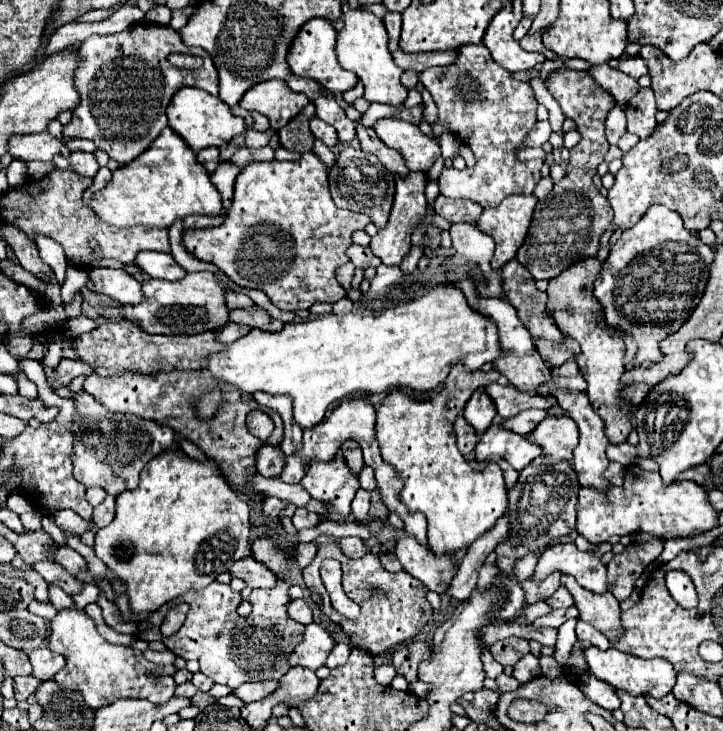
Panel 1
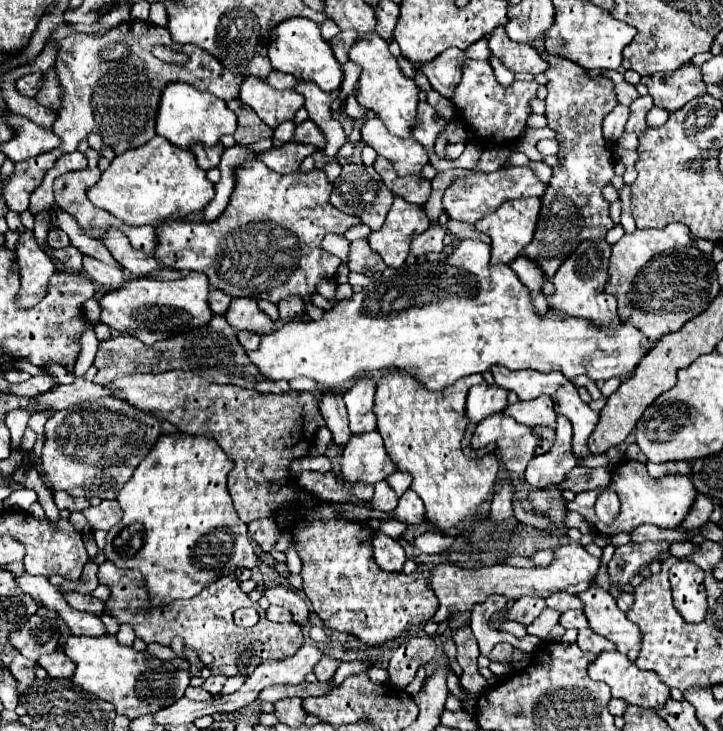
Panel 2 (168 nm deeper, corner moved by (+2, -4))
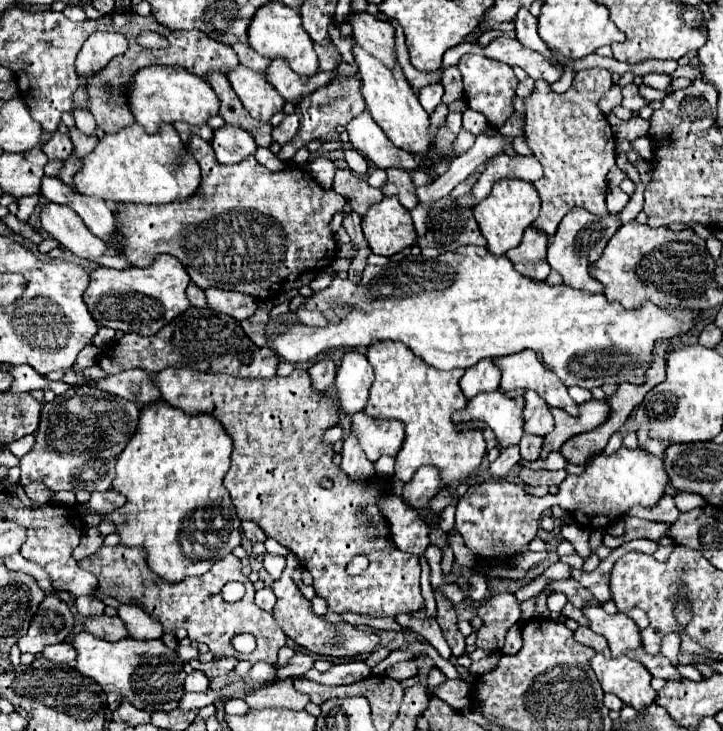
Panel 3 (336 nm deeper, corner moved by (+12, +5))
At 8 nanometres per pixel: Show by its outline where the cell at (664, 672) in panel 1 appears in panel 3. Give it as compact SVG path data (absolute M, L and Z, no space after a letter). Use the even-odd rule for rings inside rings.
M600 652L590 660L596 678L600 680L604 692L616 694L624 704L644 710L656 698L656 690L650 686L650 672L636 660L628 656L606 658Z

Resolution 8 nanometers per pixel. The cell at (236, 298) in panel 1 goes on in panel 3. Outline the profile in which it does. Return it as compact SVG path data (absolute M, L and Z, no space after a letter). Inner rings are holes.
M190 282L190 286L188 286L186 294L188 294L188 300L190 300L190 304L192 304L192 306L198 306L198 308L204 308L204 306L206 306L204 290L202 290L202 288L196 288L196 284L192 284L192 282Z

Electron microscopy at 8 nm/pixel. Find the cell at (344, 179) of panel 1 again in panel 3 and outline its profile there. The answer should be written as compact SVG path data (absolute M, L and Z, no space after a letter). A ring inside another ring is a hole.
M350 168L336 170L332 190L336 194L344 196L350 202L352 210L356 210L358 216L366 216L368 208L374 206L374 204L378 204L384 198L384 194L378 188L372 188L366 180L362 180Z

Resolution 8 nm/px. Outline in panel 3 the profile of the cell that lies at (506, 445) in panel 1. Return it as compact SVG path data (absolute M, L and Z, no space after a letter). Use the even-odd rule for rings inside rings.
M500 390L478 394L468 406L456 414L456 424L480 420L488 424L500 448L516 446L524 434L524 400L522 396L506 398Z

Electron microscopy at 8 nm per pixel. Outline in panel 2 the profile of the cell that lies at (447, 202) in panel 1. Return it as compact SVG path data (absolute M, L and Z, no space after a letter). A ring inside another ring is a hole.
M450 219L450 221L448 221L448 231L450 231L452 235L456 235L460 241L462 241L462 239L476 239L476 241L482 241L482 243L490 243L490 237L484 235L484 233L480 233L480 231L478 231L474 225L470 225L470 223L458 223L458 221Z

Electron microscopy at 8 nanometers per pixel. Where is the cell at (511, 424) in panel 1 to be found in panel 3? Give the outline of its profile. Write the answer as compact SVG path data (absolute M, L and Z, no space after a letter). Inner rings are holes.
M522 436L520 440L520 454L522 454L522 458L526 458L526 460L538 460L538 456L540 456L540 448L542 448L542 440L544 438L540 438L540 436Z

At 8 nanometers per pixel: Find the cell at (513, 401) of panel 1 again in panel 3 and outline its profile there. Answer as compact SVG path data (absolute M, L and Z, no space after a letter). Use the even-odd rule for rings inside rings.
M526 390L524 394L526 400L526 410L524 410L524 433L536 434L536 436L546 436L554 428L552 414L548 410L548 404L540 400L540 396L532 390Z

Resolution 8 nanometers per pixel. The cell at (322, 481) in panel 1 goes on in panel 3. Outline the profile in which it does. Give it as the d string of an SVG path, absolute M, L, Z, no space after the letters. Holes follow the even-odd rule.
M364 412L352 416L350 432L358 438L370 462L376 462L384 454L396 456L404 440L404 424L400 420L374 420Z

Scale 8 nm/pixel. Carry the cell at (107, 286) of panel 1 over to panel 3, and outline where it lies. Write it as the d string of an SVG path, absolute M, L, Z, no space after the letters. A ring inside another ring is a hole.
M46 202L40 212L40 220L42 228L72 254L86 260L96 260L106 254L104 242L96 240L96 236L92 236L88 228L80 224L80 216L76 216L72 208Z

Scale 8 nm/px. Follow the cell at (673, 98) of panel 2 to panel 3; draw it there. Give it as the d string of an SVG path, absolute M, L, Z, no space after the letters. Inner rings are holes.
M658 72L644 74L644 76L642 76L642 80L644 80L644 84L646 84L646 86L650 86L650 88L666 90L666 92L668 92L668 88L670 88L670 92L672 92L672 76L670 76L670 84L668 84L668 76L666 76L666 74L658 74Z

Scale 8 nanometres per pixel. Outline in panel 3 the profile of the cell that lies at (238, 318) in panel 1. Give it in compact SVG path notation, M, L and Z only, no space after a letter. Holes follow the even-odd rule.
M208 288L206 290L206 300L208 300L208 306L214 312L228 314L228 316L236 318L238 322L250 318L258 308L256 298L252 298L248 294L242 294L242 292L222 290L222 288Z

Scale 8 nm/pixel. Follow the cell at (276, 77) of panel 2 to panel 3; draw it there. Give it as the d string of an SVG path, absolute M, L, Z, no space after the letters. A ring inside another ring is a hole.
M234 44L232 46L234 48L234 52L238 54L238 60L240 60L240 64L244 64L246 68L250 68L250 70L256 70L256 72L264 72L266 68L268 68L268 58L262 58L260 54L256 54L252 48L246 48L244 44Z

